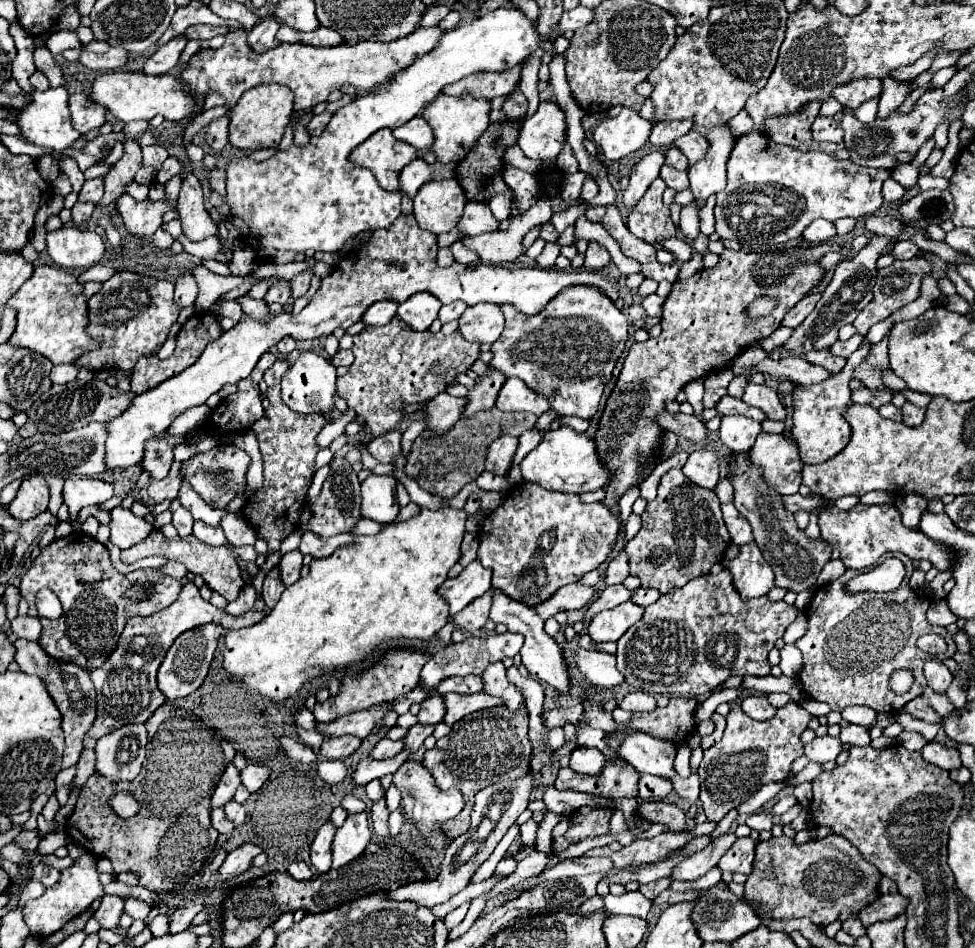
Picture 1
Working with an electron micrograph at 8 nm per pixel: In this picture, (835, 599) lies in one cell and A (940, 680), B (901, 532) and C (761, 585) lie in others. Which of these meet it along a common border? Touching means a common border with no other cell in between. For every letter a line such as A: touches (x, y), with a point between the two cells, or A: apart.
A: touches (923, 671)
B: touches (897, 551)
C: apart

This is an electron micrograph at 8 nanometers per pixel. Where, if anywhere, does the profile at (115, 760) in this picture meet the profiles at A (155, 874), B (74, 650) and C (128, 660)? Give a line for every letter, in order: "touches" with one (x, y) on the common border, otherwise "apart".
A: touches (121, 781)
B: apart
C: touches (116, 729)

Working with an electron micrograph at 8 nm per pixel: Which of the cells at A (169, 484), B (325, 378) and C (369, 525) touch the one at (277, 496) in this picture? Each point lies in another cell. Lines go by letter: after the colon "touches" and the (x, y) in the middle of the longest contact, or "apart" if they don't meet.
A: apart
B: touches (293, 408)
C: apart

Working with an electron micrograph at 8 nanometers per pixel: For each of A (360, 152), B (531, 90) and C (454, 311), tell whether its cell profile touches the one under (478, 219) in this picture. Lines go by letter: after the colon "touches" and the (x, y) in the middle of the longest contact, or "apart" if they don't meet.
A: apart
B: apart
C: apart

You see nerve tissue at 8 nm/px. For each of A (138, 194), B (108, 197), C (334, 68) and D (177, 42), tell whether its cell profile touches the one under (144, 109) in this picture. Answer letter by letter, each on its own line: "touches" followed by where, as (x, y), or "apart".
A: apart
B: touches (137, 120)
C: touches (187, 89)
D: touches (154, 74)

